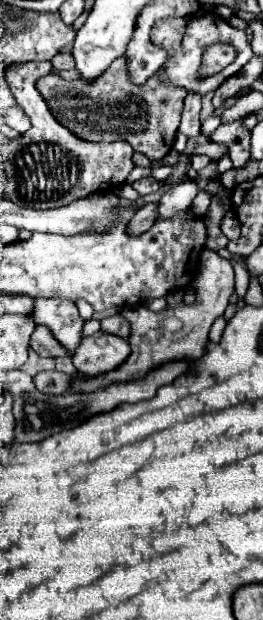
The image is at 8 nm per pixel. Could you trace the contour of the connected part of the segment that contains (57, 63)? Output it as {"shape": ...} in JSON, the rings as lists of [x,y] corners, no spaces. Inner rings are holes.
{"shape":[[[60,52],[60,54],[56,54],[56,56],[52,58],[52,68],[56,68],[56,70],[74,70],[76,64],[74,64],[74,60],[72,60],[72,54],[70,54],[70,52]]]}

